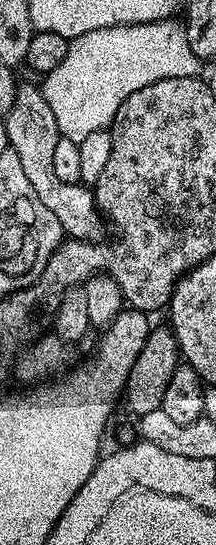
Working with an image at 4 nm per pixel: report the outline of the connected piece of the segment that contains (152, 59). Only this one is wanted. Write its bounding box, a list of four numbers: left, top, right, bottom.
[40,18,200,141]

